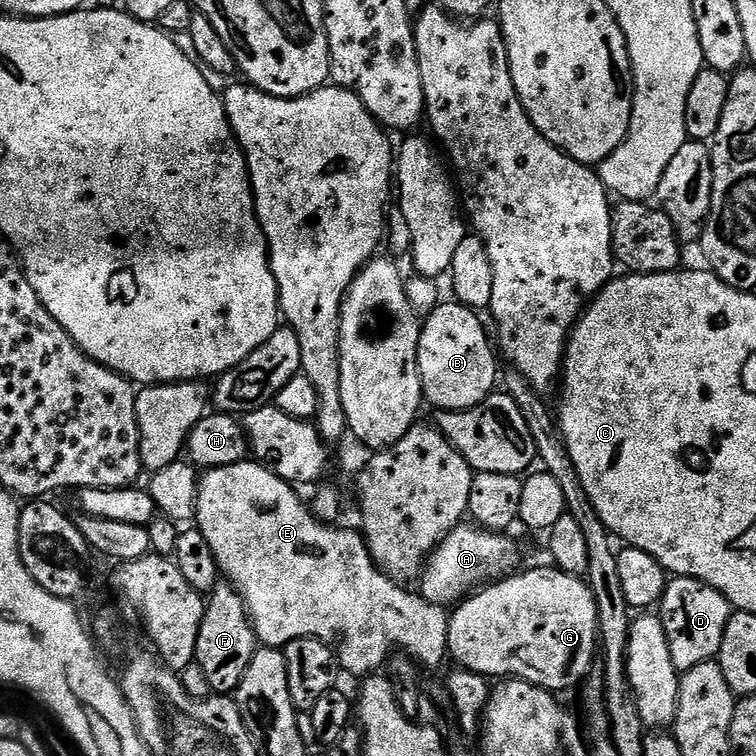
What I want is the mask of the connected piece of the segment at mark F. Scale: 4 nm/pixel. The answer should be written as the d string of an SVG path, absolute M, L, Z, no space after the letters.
M217 587L207 601L195 658L195 663L202 666L212 691L216 694L235 693L258 647L256 630L240 593L231 587L224 587Z

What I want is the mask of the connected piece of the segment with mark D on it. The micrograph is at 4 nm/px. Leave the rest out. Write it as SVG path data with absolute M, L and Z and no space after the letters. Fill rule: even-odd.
M676 578L669 583L663 603L672 604L668 613L663 613L666 638L670 642L670 658L682 674L694 666L715 661L720 654L722 634L726 634L726 622L733 609L724 595L709 584L691 578Z

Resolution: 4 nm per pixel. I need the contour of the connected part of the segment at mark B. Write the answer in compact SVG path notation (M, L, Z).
M442 302L434 311L427 313L420 330L418 366L424 400L432 403L436 410L461 412L481 404L497 387L497 353L493 341L492 344L488 341L483 322L476 317L479 315L465 304L451 303Z

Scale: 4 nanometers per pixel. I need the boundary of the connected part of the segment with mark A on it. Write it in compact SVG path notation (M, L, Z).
M468 522L453 528L449 536L432 553L422 573L424 599L431 604L456 606L476 588L475 584L480 586L485 582L503 580L519 573L522 568L520 548L510 537L508 534L481 530Z

